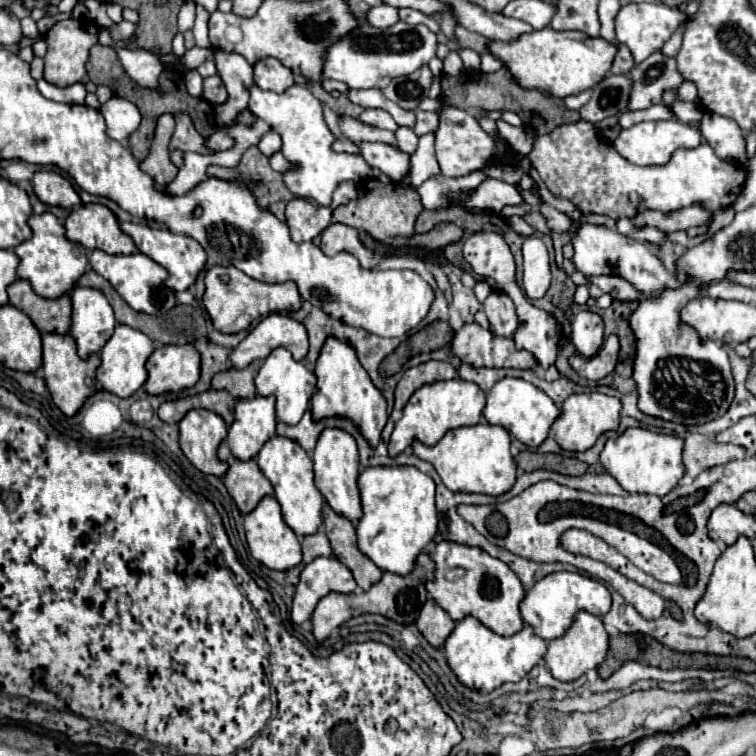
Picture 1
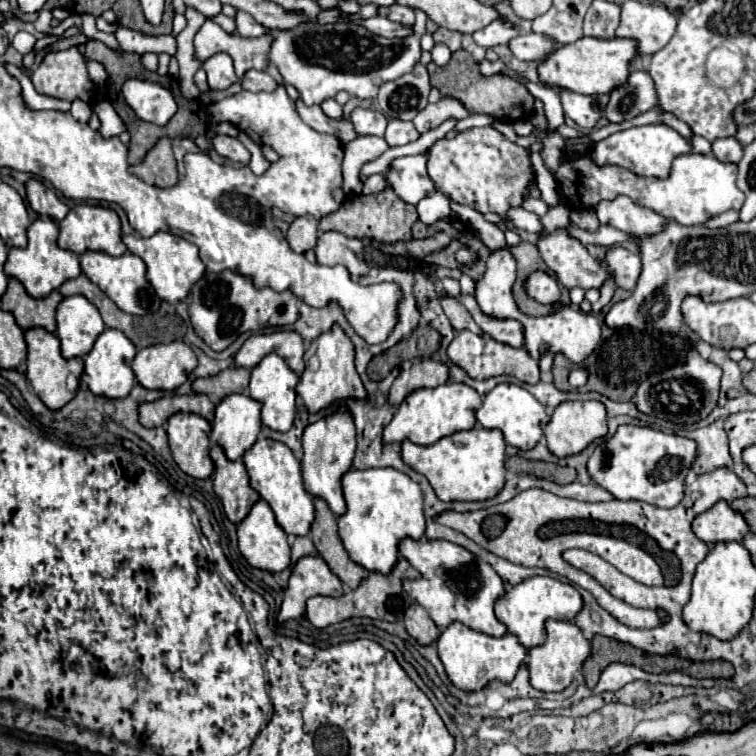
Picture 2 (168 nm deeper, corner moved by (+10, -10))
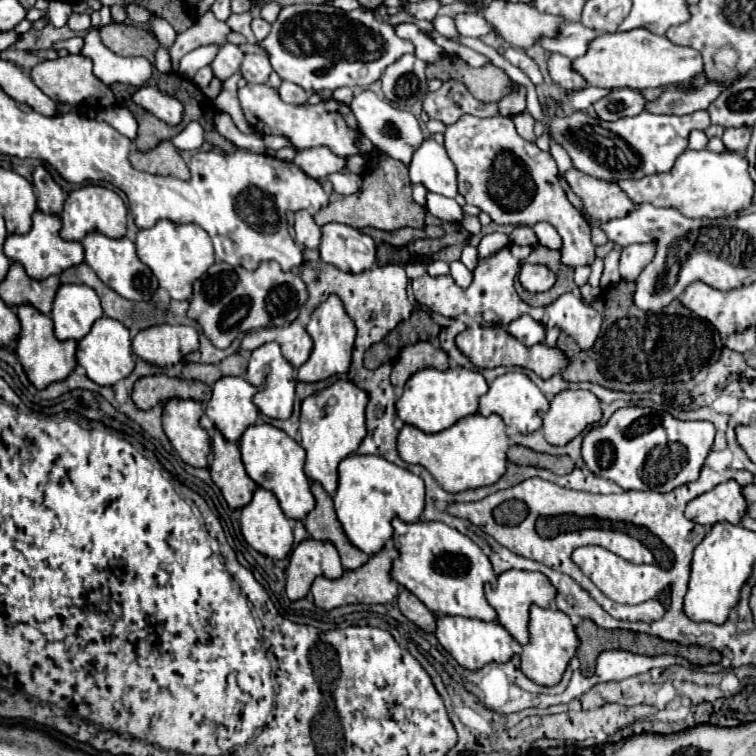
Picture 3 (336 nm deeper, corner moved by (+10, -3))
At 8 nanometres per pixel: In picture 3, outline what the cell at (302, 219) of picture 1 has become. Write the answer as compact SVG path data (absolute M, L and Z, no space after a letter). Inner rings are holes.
M297 211L295 213L295 241L303 247L317 249L321 241L321 229L313 221L313 217L307 211Z

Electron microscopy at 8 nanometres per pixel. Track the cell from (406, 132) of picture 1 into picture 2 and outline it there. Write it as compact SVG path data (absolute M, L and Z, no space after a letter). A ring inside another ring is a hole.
M357 136L349 144L345 144L345 156L341 162L343 168L343 190L353 196L359 194L359 170L365 162L379 158L387 150L387 144L379 136Z

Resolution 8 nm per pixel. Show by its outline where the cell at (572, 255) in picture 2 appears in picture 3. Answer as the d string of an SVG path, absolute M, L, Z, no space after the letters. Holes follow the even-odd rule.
M463 115L457 123L447 127L445 149L457 167L459 193L469 205L479 207L499 225L533 225L537 221L551 223L563 241L561 263L565 267L575 269L595 261L591 229L565 197L565 191L557 181L559 171L551 153L541 151L535 143L519 137L511 119Z

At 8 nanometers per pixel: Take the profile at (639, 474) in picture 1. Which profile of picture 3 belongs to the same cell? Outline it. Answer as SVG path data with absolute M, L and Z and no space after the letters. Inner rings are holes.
M627 407L613 413L613 417L603 427L593 427L583 439L583 461L585 465L599 477L605 477L625 491L647 491L655 489L659 493L669 493L675 487L691 483L699 477L703 461L711 451L715 437L715 427L709 421L679 421L667 411L643 409L643 407Z

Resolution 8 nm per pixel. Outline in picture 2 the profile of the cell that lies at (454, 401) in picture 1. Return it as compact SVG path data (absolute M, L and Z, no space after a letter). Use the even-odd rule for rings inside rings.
M447 382L435 388L417 388L399 404L393 420L385 426L383 440L385 442L411 440L413 444L421 444L421 446L435 444L437 440L451 436L455 432L471 430L477 424L475 412L481 404L483 398L477 394L477 390L473 390L467 384Z

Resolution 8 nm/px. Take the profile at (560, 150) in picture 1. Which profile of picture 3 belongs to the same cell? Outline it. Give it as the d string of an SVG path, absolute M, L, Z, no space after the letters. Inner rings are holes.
M707 149L683 151L673 169L667 173L645 175L641 179L617 181L617 185L627 193L627 197L641 205L651 203L655 207L675 207L685 217L729 217L751 205L751 195L755 193L753 181L747 173L747 161L739 153L713 153Z

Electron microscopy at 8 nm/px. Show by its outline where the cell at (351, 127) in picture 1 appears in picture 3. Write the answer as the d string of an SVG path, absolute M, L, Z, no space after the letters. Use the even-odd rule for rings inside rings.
M283 81L283 83L281 83L279 95L281 95L281 99L283 99L285 103L293 103L293 105L309 105L309 103L307 103L307 99L309 99L307 91L301 89L299 85L291 83L291 81Z

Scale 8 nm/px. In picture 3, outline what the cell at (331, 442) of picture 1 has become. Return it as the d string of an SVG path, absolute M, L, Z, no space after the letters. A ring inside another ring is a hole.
M335 381L331 387L323 389L321 393L307 397L301 403L301 447L307 453L305 461L305 475L313 481L319 481L323 489L333 495L337 491L337 465L341 459L349 457L359 443L363 441L365 429L365 405L367 393L357 389L351 381Z

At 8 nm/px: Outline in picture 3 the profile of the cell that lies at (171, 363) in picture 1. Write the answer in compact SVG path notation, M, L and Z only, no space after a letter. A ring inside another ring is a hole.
M161 325L133 337L133 353L157 367L173 367L199 347L199 333L187 325Z

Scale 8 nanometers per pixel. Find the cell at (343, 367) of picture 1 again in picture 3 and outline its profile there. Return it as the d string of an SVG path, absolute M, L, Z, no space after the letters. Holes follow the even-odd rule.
M331 295L327 301L323 301L311 315L311 321L307 325L307 333L313 339L313 351L311 357L305 365L299 367L297 379L303 383L315 383L315 381L325 381L333 375L343 375L349 373L351 365L351 351L353 351L353 341L355 341L355 325L347 317L343 303L337 295Z

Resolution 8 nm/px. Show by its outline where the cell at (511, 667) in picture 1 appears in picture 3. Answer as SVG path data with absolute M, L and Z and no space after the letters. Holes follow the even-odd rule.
M439 617L437 619L437 631L435 637L439 639L441 647L451 653L451 657L469 671L477 671L481 667L485 667L487 663L505 663L509 661L509 657L513 657L513 649L511 649L511 633L497 621L485 623L479 619L467 619L467 617Z

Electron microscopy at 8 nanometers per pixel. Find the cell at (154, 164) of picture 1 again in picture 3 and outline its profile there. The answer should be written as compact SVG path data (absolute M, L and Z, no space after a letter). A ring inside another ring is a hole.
M161 141L155 149L141 153L141 151L131 151L129 161L135 169L145 171L145 173L155 173L155 175L173 175L177 179L189 179L189 169L185 161L181 159L179 151L173 147L171 141Z

